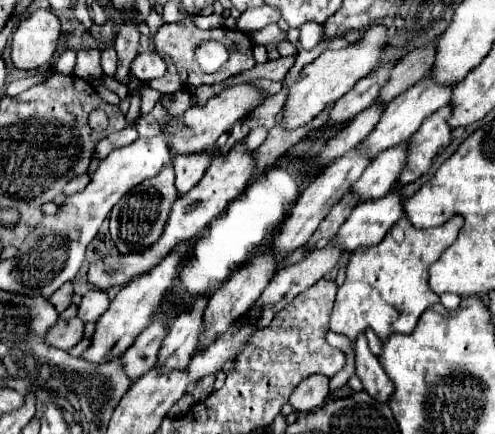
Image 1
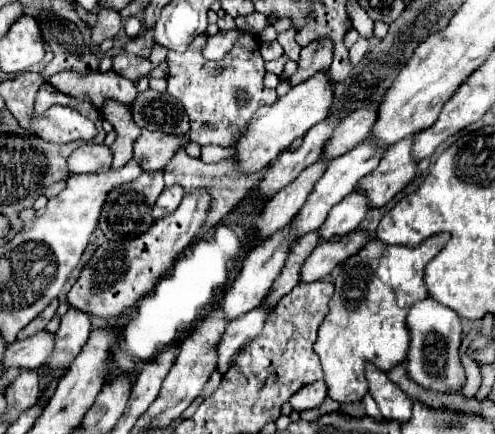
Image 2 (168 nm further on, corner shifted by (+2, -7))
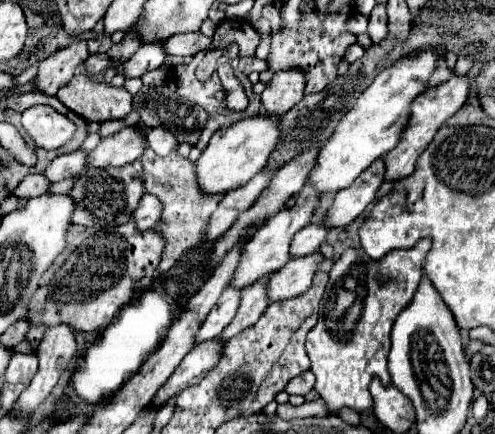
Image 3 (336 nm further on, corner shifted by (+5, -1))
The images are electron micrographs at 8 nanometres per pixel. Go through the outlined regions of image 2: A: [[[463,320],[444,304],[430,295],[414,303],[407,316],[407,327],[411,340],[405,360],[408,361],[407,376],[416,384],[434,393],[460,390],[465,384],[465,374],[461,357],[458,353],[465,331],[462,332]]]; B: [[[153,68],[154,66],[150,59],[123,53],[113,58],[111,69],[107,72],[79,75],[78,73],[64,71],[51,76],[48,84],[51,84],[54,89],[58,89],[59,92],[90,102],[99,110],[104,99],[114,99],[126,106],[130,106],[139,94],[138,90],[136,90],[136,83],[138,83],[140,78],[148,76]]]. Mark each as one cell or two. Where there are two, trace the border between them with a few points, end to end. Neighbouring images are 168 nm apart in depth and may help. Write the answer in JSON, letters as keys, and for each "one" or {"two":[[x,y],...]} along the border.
{"A":"one","B":{"two":[[111,69],[113,68],[119,74],[135,83]]}}

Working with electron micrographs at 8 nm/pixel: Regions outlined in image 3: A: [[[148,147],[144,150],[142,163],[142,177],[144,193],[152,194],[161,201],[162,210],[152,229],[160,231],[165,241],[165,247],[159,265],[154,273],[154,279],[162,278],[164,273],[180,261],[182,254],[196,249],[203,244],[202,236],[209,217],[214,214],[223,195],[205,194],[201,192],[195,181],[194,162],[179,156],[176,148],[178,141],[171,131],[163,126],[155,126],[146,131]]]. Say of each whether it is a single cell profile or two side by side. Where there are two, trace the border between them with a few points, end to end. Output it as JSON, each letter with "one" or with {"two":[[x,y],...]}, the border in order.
{"A":{"two":[[148,147],[161,156],[166,155],[170,151],[175,151]]}}

